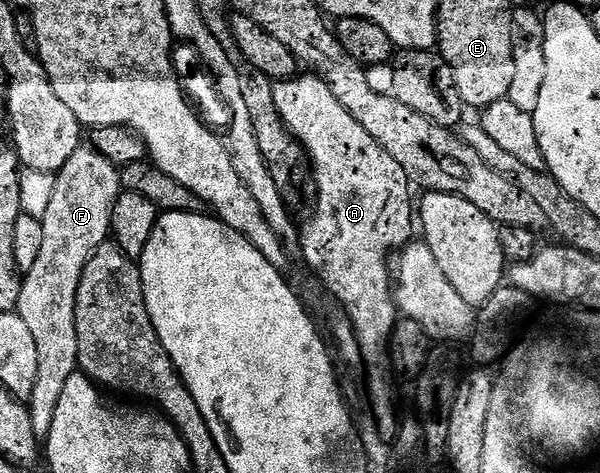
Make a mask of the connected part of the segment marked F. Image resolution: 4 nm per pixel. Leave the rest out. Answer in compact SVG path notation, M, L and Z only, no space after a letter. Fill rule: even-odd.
M79 146L64 162L64 166L54 176L55 190L52 200L42 217L44 226L44 243L40 255L32 265L32 270L24 273L20 302L16 309L18 316L24 318L28 330L32 330L32 338L36 341L36 355L40 364L36 366L36 401L38 409L33 409L34 430L39 438L50 432L52 418L56 414L56 406L60 402L60 390L64 390L64 382L78 368L78 343L76 342L76 294L80 286L80 278L86 263L92 254L107 243L110 236L110 219L119 192L123 191L120 170L104 154L95 148Z

